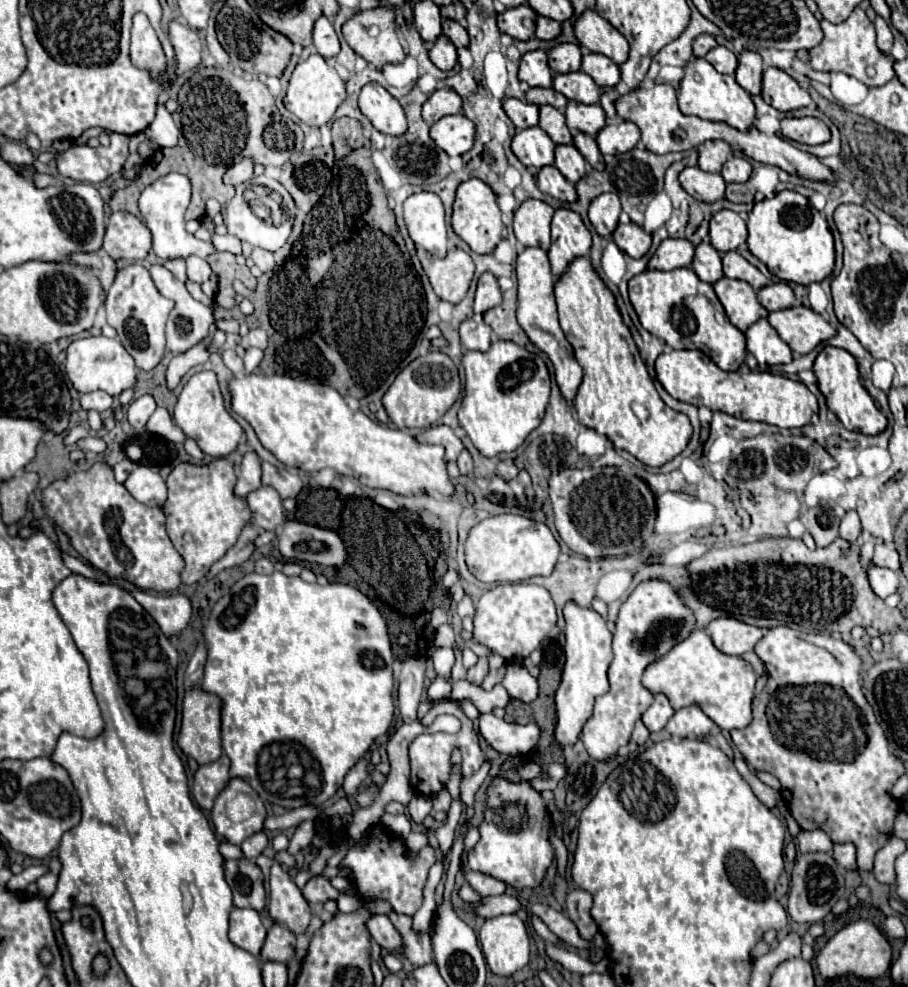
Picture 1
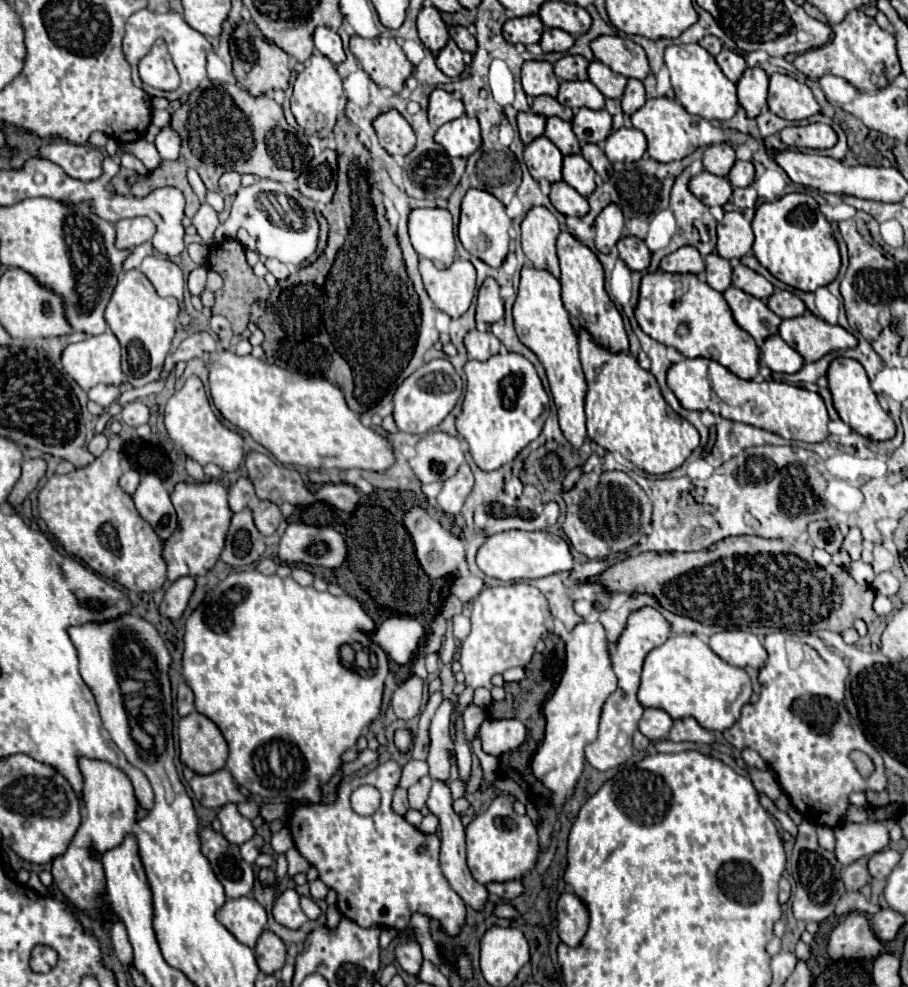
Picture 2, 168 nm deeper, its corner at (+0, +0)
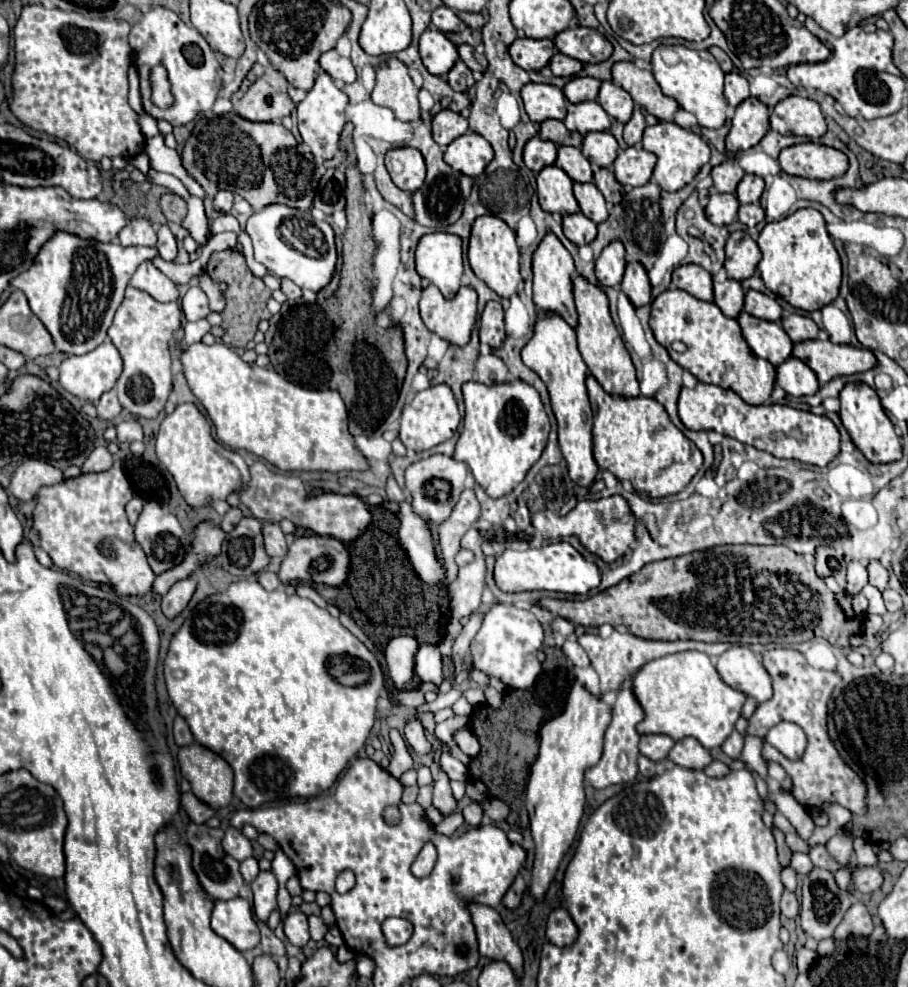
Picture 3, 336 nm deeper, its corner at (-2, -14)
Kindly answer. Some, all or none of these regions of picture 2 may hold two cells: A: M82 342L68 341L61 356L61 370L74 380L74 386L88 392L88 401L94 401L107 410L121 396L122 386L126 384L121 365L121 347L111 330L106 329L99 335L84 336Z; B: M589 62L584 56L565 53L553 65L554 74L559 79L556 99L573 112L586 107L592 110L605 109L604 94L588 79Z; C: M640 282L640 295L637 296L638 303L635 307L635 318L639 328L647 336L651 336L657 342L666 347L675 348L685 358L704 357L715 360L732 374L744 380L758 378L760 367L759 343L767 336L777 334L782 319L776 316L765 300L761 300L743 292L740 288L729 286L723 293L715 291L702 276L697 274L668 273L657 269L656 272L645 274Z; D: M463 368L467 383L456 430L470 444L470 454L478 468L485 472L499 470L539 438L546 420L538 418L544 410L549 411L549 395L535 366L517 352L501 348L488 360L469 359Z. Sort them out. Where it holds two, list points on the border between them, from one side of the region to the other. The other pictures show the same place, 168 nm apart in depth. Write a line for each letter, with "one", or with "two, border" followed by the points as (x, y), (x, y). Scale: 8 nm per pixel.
A: two, border (121, 387), (113, 384), (97, 383), (88, 392)
B: two, border (587, 79), (562, 80), (560, 82)
C: two, border (723, 293), (723, 299), (731, 311), (731, 316), (757, 344)
D: one

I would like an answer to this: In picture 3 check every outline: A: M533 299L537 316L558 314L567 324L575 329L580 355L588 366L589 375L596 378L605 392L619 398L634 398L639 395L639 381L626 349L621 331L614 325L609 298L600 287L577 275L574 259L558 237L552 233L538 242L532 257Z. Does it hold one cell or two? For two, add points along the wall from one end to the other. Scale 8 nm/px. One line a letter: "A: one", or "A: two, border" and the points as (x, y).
A: two, border (576, 274), (572, 279), (572, 293), (576, 311), (575, 328)

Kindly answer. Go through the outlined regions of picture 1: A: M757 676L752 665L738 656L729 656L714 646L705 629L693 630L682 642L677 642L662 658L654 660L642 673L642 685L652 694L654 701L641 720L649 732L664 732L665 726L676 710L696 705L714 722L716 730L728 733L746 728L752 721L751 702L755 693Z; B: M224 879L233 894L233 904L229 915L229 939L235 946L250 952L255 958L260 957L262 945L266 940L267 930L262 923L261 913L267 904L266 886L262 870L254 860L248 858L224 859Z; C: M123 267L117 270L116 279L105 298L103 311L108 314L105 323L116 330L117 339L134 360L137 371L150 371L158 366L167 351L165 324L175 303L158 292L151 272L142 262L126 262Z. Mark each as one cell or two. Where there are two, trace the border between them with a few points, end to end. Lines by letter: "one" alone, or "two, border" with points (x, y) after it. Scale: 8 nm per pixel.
A: two, border (655, 694), (661, 693), (675, 710)
B: two, border (235, 907), (251, 907), (261, 912)
C: one

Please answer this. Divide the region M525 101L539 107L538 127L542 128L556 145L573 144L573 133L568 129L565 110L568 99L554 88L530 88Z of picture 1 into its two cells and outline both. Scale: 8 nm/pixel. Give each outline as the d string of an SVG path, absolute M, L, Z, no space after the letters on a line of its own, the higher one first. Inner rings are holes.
M530 88L526 90L525 101L527 104L535 104L536 106L549 105L565 113L568 105L568 99L560 92L555 92L554 88Z
M549 105L539 106L538 127L542 128L556 145L573 144L573 133L568 129L565 113Z

